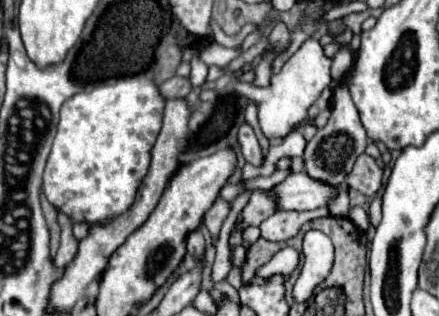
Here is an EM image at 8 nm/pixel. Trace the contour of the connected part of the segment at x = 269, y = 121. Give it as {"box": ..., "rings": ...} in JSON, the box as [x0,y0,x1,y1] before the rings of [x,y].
{"box":[250,38,332,140],"rings":[[[308,38],[298,52],[294,52],[284,66],[280,68],[280,72],[272,74],[270,78],[270,86],[266,88],[254,88],[250,94],[250,98],[256,102],[258,106],[258,122],[262,128],[262,134],[268,140],[274,138],[286,138],[292,130],[298,128],[300,122],[304,122],[308,118],[308,108],[320,98],[322,90],[328,88],[328,84],[332,82],[332,58],[328,58],[324,54],[322,44],[316,38]]]}

